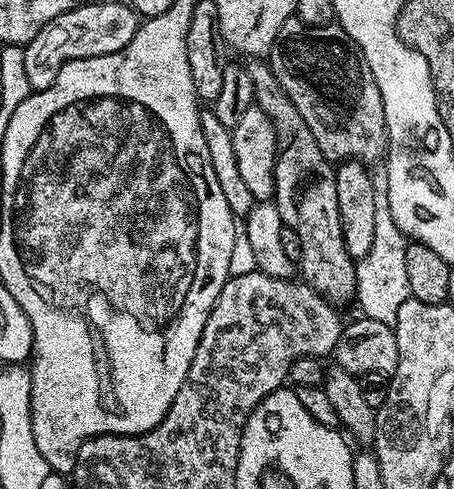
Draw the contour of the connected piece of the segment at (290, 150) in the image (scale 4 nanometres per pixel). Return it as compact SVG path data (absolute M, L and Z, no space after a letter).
M251 62L246 65L249 78L253 78L255 104L265 110L265 114L273 122L279 138L279 146L275 153L275 194L273 203L283 219L284 228L292 228L301 241L301 258L297 262L298 271L303 272L302 279L315 292L320 292L326 300L336 306L343 306L346 300L356 299L355 268L356 261L351 259L349 250L345 250L345 238L341 234L341 210L337 210L337 182L332 161L323 157L309 126L305 126L305 118L297 114L297 106L289 102L285 90L277 82L270 63Z

